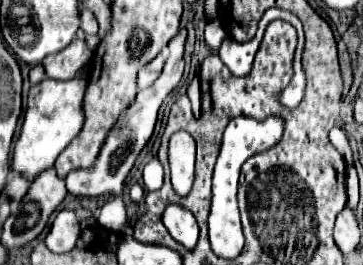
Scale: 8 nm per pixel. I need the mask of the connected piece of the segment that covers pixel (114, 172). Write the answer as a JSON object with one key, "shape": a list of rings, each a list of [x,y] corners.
{"shape":[[[180,29],[178,35],[168,43],[170,53],[168,53],[168,59],[164,63],[164,69],[162,69],[160,77],[150,87],[138,91],[132,105],[128,105],[128,109],[124,109],[124,113],[120,113],[120,121],[116,123],[116,129],[106,139],[104,147],[100,149],[96,165],[92,165],[92,169],[72,169],[72,173],[66,175],[66,189],[72,195],[100,197],[100,195],[116,195],[116,193],[122,191],[122,183],[124,183],[126,175],[130,173],[138,153],[144,149],[144,145],[152,137],[152,131],[154,131],[154,125],[156,125],[156,113],[158,113],[162,101],[182,79],[182,73],[184,73],[184,59],[182,59],[184,43],[186,43],[186,29]]]}

